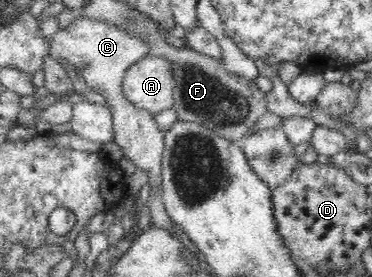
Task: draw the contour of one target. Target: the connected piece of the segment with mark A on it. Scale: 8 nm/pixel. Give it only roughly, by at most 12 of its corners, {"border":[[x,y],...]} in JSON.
{"border":[[149,55],[126,72],[123,93],[154,116],[174,108],[172,62]]}

